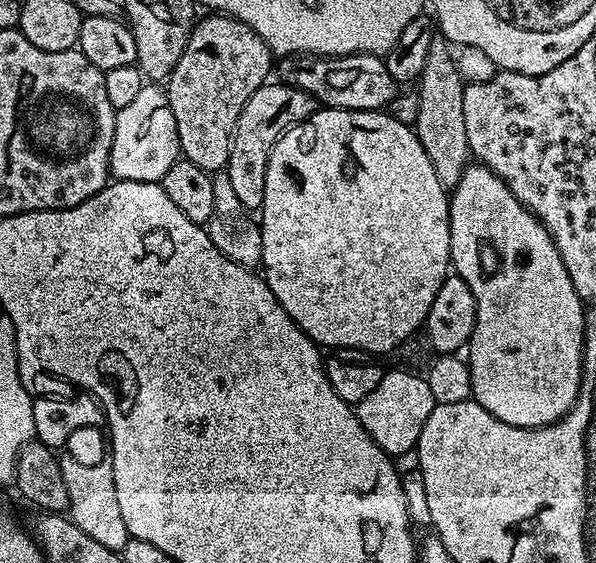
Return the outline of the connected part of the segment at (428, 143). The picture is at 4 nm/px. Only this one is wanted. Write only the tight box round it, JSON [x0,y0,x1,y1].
[414,33,470,189]

